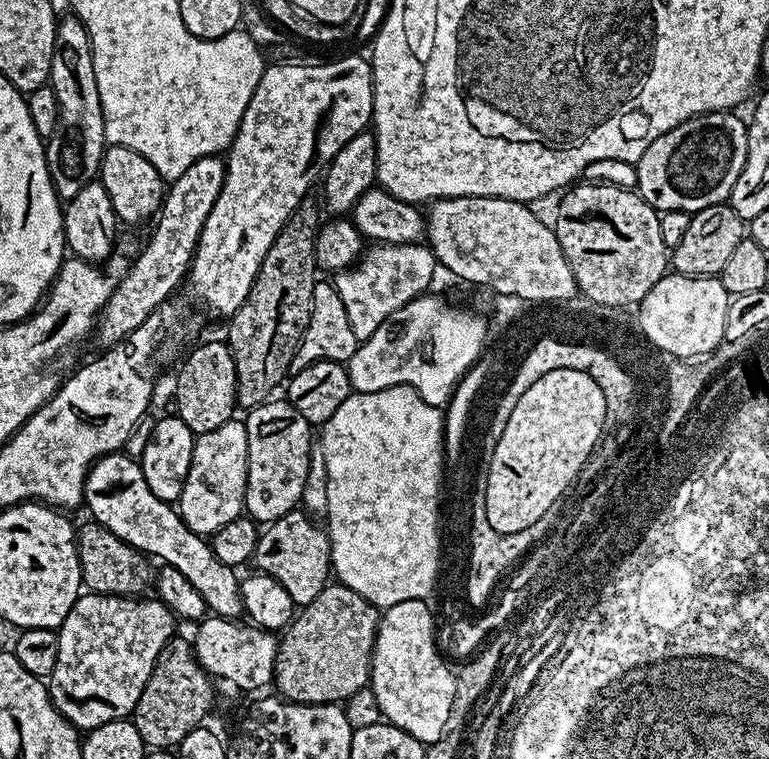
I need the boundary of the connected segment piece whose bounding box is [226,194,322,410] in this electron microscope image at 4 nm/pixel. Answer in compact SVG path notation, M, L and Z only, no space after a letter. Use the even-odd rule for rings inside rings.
M312 194L303 196L294 214L286 218L282 230L278 230L278 238L274 238L270 250L266 250L266 258L262 258L262 266L254 278L254 286L250 286L250 294L246 294L246 302L242 302L227 321L226 343L236 360L241 409L257 408L275 393L272 391L280 383L280 387L285 383L294 354L306 334L306 326L310 326L314 286L318 282L314 246L316 232L322 223L322 208L314 197Z

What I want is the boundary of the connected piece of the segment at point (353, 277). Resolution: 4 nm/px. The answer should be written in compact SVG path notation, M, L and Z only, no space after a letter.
M427 243L376 244L365 251L363 257L344 272L335 273L334 283L342 306L346 306L346 318L350 318L350 330L354 330L357 342L363 342L402 306L429 291L432 279L438 271L435 255Z

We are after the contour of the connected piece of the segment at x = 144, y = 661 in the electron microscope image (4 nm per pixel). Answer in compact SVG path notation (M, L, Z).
M81 594L70 614L58 629L58 662L54 662L52 675L47 677L48 695L52 704L77 730L91 730L106 722L122 720L133 715L138 698L156 668L156 659L173 639L177 617L159 598L133 598L130 596L97 596Z

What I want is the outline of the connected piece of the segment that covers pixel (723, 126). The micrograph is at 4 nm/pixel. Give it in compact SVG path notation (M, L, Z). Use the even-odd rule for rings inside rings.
M725 110L695 116L692 120L674 126L674 130L654 138L646 154L642 154L642 158L635 161L638 174L635 191L661 214L670 211L691 214L706 210L706 206L725 203L731 197L734 182L738 182L738 174L742 174L742 166L746 166L748 157L748 124L740 121L736 114L735 111Z

